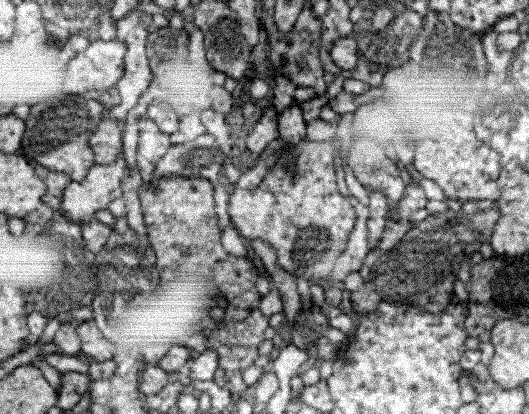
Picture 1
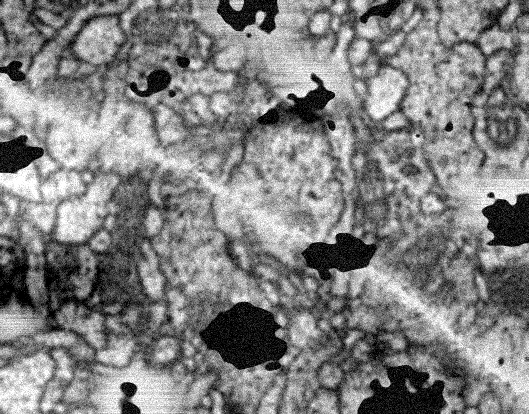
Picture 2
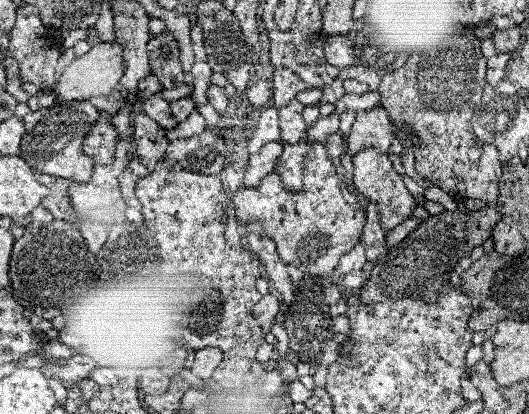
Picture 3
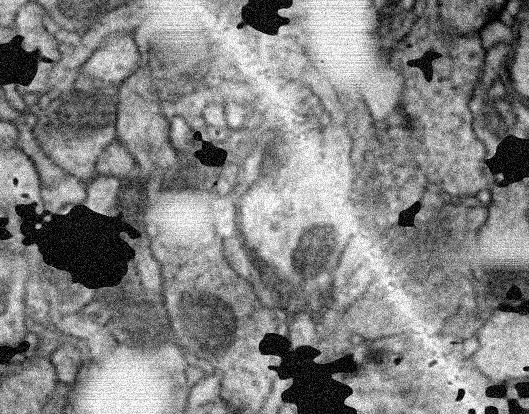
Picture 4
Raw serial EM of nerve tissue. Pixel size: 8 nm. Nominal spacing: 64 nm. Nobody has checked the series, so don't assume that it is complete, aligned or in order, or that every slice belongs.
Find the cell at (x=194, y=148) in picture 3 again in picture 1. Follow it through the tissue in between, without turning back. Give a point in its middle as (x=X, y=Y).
(x=200, y=158)

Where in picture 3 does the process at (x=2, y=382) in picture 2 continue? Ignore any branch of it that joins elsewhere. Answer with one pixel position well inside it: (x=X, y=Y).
(x=15, y=406)

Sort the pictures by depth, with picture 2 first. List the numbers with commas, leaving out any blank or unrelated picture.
2, 4, 1, 3

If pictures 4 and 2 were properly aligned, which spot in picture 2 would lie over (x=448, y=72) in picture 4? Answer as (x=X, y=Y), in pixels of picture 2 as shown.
(x=448, y=77)

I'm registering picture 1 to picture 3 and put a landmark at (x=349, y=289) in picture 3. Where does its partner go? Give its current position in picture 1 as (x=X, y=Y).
(x=349, y=289)

